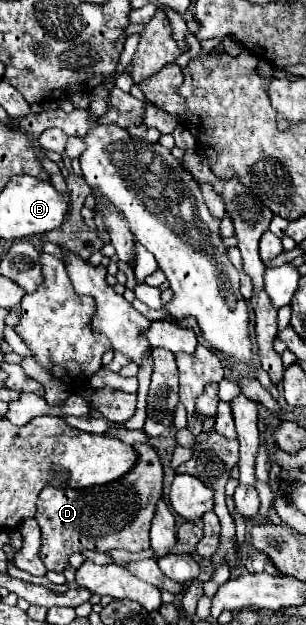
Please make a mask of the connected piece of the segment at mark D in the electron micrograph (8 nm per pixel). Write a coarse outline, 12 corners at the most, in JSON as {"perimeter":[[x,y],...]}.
{"perimeter":[[157,451],[119,481],[45,487],[41,561],[61,573],[81,549],[149,549],[163,495]]}

